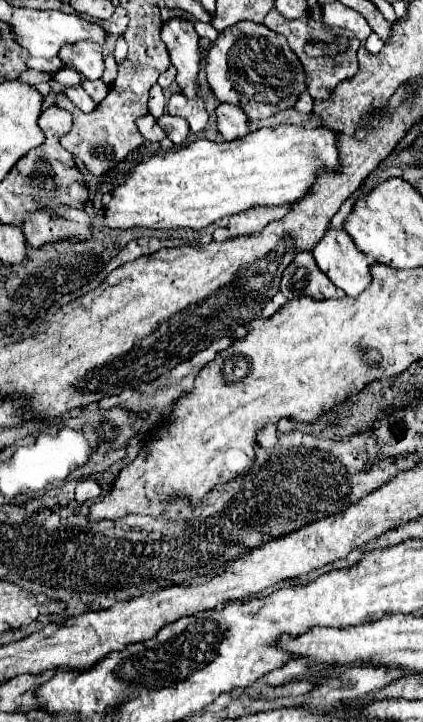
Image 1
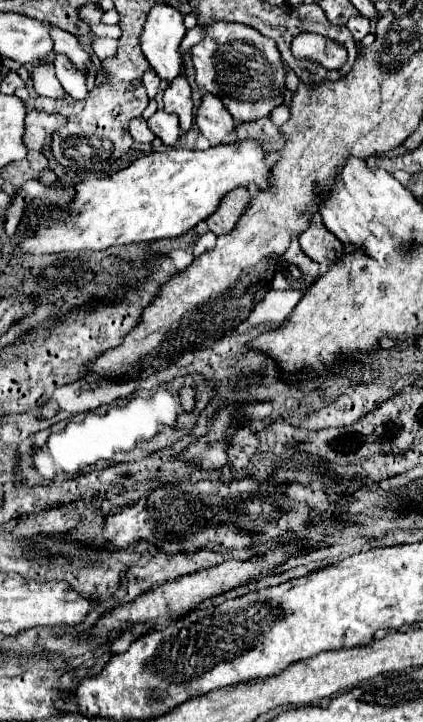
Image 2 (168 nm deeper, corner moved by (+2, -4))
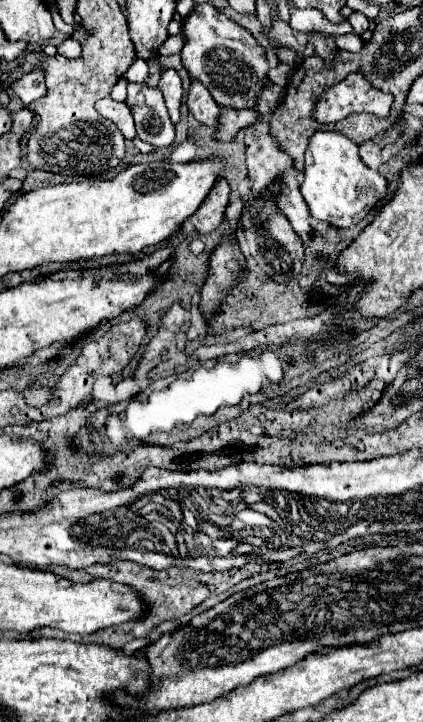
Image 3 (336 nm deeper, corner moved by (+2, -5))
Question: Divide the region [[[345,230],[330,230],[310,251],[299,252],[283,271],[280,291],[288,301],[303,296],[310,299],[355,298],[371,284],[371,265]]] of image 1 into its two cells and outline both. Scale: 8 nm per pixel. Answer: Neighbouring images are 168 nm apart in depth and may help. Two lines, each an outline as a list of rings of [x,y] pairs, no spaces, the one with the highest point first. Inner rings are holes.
[[[330,230],[311,250],[318,267],[323,270],[336,287],[343,290],[346,298],[355,298],[371,284],[371,265],[367,256],[359,251],[345,230]]]
[[[310,251],[299,252],[299,255],[291,260],[291,264],[283,271],[280,291],[288,301],[303,296],[316,300],[345,297],[343,290],[336,287],[318,267]]]

